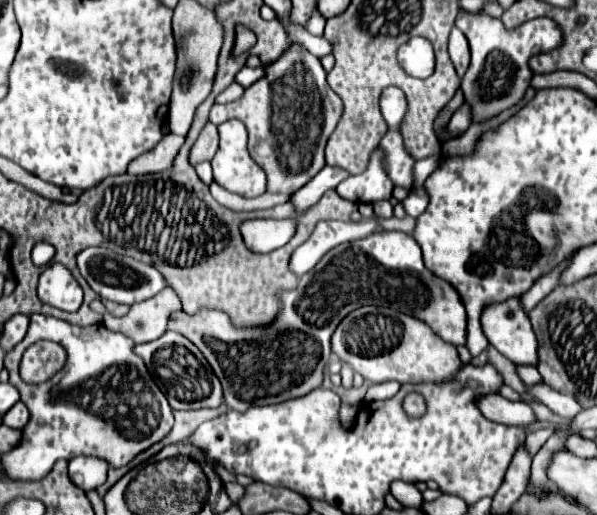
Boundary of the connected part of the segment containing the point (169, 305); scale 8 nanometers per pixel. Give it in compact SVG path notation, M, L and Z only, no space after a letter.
M166 288L156 296L134 304L130 312L122 318L108 314L108 310L100 300L92 300L90 308L102 314L106 328L110 328L112 332L122 332L124 336L130 336L136 344L140 344L140 342L152 342L160 338L166 332L170 314L182 310L182 302L176 292Z

